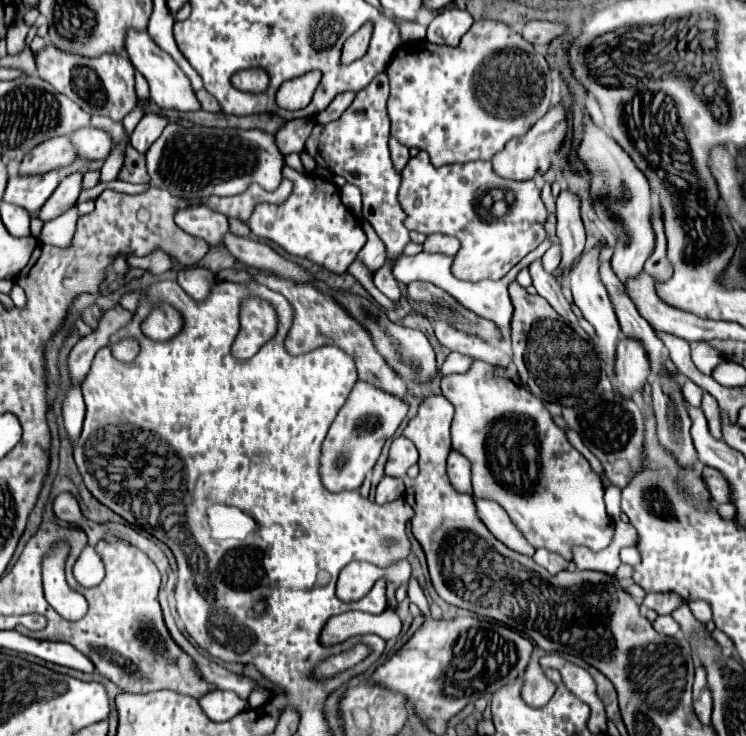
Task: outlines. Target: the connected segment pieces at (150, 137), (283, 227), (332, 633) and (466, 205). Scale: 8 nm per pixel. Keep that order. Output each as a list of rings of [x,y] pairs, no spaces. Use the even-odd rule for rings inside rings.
[[[156,112],[144,114],[144,118],[136,124],[136,128],[130,136],[132,146],[138,152],[146,152],[154,144],[154,140],[160,136],[160,132],[166,124],[168,124],[168,118],[162,116],[162,114],[156,114]]]
[[[288,166],[284,176],[294,182],[294,192],[284,204],[258,204],[248,220],[252,234],[276,242],[292,256],[316,262],[334,274],[344,274],[366,244],[366,234],[356,216],[342,204],[338,186],[316,174],[298,174]]]
[[[386,609],[382,614],[366,614],[366,612],[344,612],[332,616],[320,634],[320,644],[340,644],[352,636],[376,634],[384,640],[398,637],[402,630],[402,622],[394,610]]]
[[[418,152],[418,156],[410,158],[402,172],[398,200],[406,212],[404,226],[408,230],[416,230],[426,236],[440,232],[460,240],[460,250],[452,262],[452,274],[460,280],[500,280],[546,238],[546,206],[540,198],[540,188],[536,182],[504,180],[492,172],[490,162],[476,160],[468,164],[448,164],[434,168],[428,160],[428,154]],[[490,188],[506,188],[514,194],[514,202],[508,204],[506,214],[500,218],[488,216]]]

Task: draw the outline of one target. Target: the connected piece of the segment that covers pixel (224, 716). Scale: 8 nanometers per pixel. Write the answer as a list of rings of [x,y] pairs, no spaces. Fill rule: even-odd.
[[[216,690],[208,696],[204,694],[198,702],[210,720],[230,720],[232,716],[248,710],[248,702],[228,690]]]

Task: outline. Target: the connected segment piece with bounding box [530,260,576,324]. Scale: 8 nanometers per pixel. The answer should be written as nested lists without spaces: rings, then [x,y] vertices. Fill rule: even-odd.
[[[536,260],[536,262],[530,264],[530,274],[532,274],[532,282],[534,282],[536,292],[538,292],[544,300],[548,300],[548,304],[550,304],[566,322],[576,324],[576,316],[574,316],[568,300],[562,296],[560,284],[554,280],[554,276],[550,276],[548,272],[544,272],[540,260]]]

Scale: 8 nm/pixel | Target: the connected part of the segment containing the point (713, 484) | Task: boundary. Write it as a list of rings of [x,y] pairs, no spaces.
[[[704,466],[702,470],[702,478],[706,482],[706,488],[712,496],[712,500],[716,504],[724,504],[724,502],[730,502],[730,486],[728,482],[724,480],[724,476],[720,472],[716,472],[716,468],[708,468]]]

